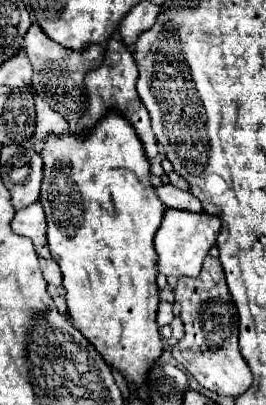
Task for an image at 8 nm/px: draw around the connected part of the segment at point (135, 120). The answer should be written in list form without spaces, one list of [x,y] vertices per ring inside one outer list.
[[[109,39],[105,45],[105,57],[103,63],[97,69],[87,71],[85,75],[85,89],[89,93],[89,109],[87,115],[83,115],[77,123],[75,133],[83,133],[87,129],[91,129],[109,109],[117,109],[119,113],[125,113],[125,117],[133,123],[133,127],[137,129],[137,133],[143,137],[143,145],[145,145],[145,153],[149,159],[159,155],[159,147],[157,147],[157,139],[151,131],[151,119],[149,113],[145,109],[145,105],[141,103],[137,91],[135,91],[135,81],[137,81],[137,65],[133,59],[131,49],[127,49],[127,45],[119,39]]]

